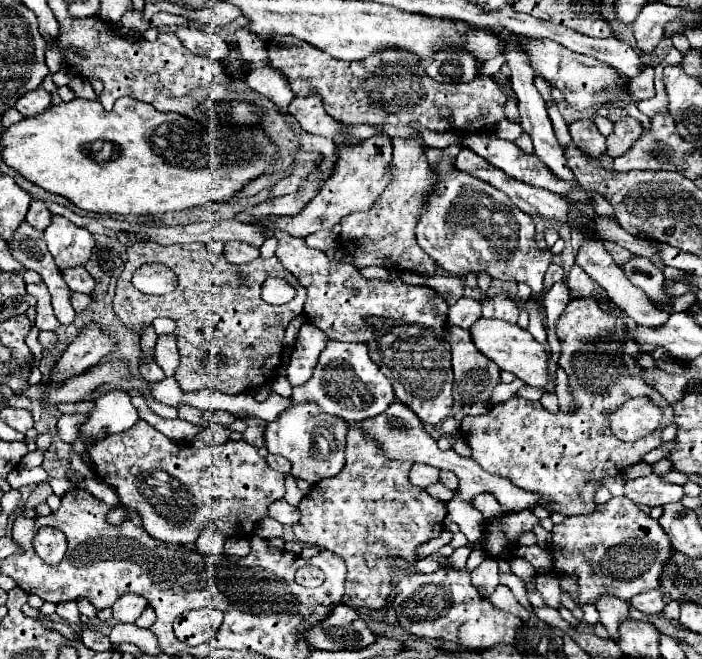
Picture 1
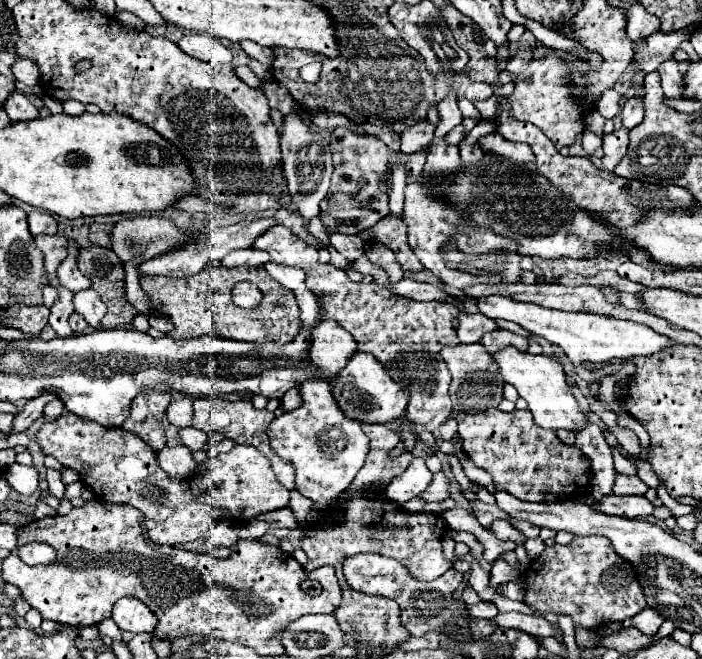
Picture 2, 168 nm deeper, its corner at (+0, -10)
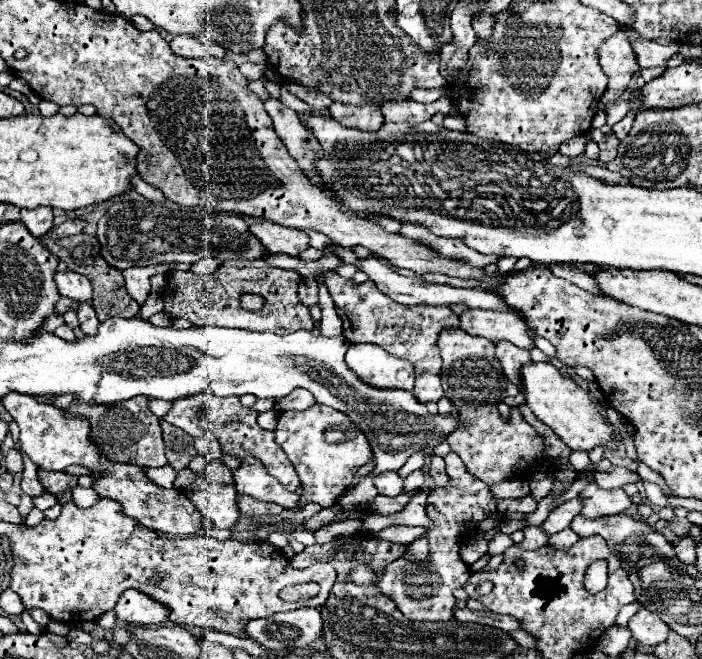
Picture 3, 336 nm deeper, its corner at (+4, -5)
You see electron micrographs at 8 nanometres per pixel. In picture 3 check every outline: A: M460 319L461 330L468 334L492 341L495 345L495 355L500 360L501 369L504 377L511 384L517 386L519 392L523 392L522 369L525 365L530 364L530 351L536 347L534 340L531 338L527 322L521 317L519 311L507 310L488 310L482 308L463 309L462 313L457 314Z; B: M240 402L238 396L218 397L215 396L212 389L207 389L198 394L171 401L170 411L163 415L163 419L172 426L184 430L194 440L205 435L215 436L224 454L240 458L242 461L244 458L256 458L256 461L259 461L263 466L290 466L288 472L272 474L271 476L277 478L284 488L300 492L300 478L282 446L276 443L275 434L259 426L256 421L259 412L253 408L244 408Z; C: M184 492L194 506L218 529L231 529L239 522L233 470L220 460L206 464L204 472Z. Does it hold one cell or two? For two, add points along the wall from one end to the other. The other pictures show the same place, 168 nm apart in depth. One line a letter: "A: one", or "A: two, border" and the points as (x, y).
A: two, border (495, 345), (499, 341), (504, 340), (528, 350)
B: one
C: one

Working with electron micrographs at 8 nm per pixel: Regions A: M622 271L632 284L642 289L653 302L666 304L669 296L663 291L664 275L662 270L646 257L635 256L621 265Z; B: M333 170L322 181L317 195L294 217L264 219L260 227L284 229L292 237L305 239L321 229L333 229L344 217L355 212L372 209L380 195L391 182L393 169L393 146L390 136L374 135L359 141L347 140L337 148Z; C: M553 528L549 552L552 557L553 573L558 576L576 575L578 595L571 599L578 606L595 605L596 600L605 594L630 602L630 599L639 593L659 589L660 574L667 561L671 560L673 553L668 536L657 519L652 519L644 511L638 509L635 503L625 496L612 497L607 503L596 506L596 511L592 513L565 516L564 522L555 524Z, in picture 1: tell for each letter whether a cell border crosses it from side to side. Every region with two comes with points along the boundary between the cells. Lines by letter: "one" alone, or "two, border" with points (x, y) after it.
A: one
B: one
C: one

